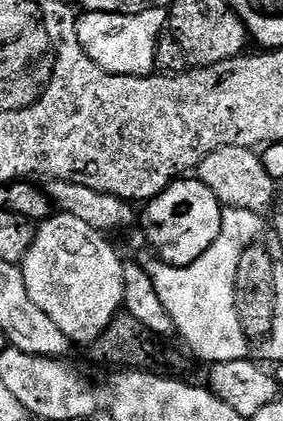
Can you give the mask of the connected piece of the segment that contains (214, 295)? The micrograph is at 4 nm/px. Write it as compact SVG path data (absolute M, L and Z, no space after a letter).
M226 208L222 213L220 234L212 246L196 262L186 268L175 268L172 264L154 262L148 271L164 310L174 323L174 331L207 365L220 362L236 362L247 359L248 341L236 314L236 266L240 266L242 253L248 246L259 243L263 217L252 210Z

